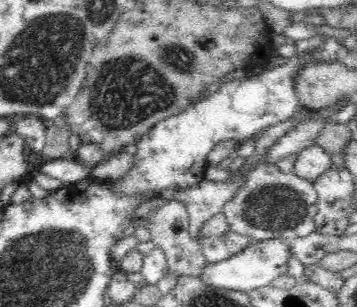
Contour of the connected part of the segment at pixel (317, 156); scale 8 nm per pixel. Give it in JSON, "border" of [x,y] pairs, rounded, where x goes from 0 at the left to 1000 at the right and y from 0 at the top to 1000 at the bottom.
{"border":[[[882,466],[832,498],[821,560],[835,577],[874,593],[924,554],[927,544],[927,502]]]}

